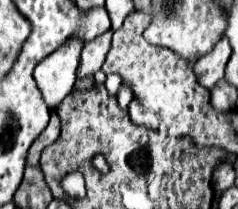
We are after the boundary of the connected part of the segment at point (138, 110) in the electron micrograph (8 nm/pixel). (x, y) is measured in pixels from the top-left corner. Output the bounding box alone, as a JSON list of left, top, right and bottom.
[128,99,154,127]

